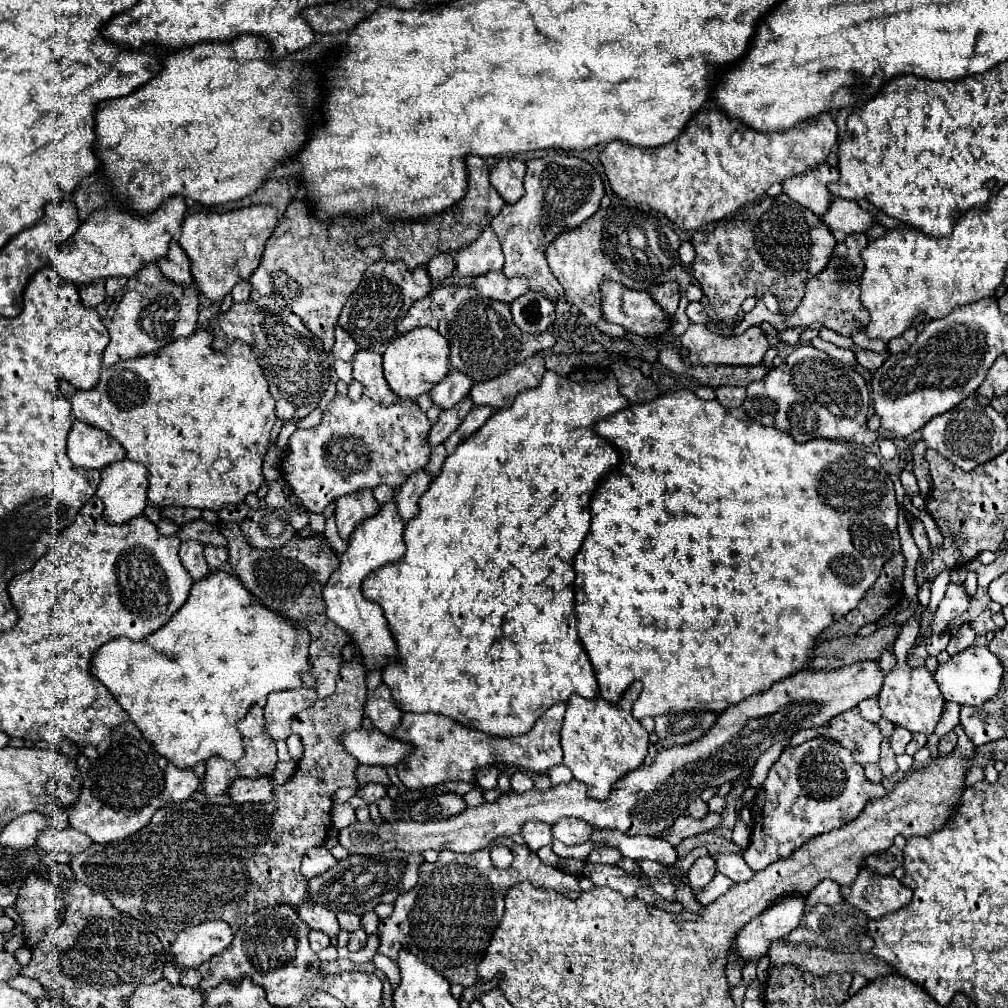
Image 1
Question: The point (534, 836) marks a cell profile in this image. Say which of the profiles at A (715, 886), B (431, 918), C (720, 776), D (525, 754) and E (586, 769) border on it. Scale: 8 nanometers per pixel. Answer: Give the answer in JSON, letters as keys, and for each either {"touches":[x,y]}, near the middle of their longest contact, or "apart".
{"A":"apart","B":{"touches":[529,849]},"C":{"touches":[536,821]},"D":"apart","E":"apart"}

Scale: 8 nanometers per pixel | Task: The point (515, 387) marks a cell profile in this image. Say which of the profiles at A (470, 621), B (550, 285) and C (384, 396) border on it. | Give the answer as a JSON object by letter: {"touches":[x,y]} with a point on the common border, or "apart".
{"A":{"touches":[520,392]},"B":"apart","C":"apart"}

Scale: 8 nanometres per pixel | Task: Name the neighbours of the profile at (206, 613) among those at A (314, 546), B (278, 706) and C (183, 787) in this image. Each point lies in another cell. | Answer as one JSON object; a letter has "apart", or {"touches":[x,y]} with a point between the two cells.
{"A":{"touches":[277,614]},"B":{"touches":[280,690]},"C":{"touches":[178,766]}}

